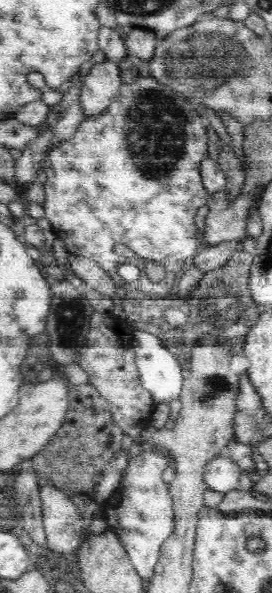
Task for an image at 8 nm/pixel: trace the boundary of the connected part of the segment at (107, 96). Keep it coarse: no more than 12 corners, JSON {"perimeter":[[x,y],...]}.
{"perimeter":[[106,59],[84,76],[79,102],[85,117],[109,109],[123,84]]}

